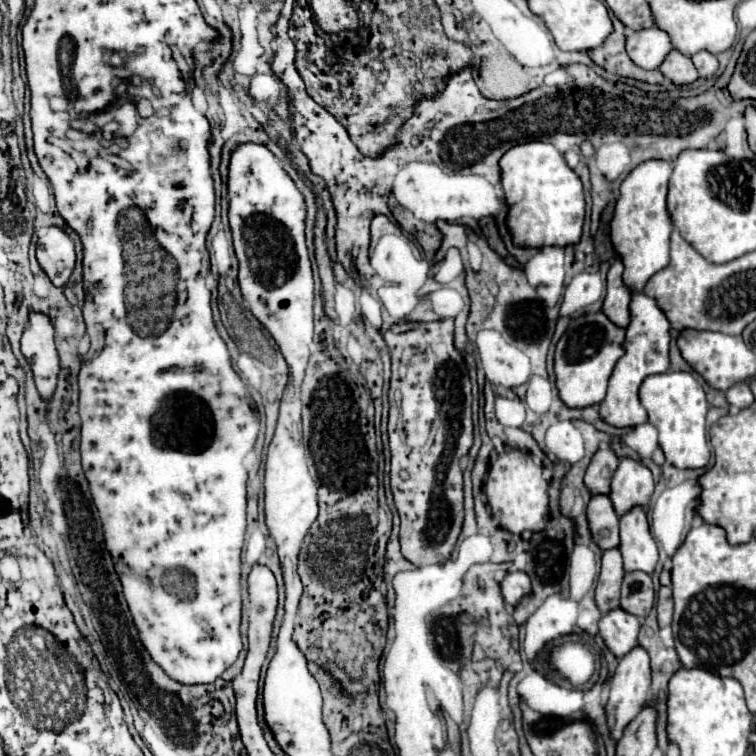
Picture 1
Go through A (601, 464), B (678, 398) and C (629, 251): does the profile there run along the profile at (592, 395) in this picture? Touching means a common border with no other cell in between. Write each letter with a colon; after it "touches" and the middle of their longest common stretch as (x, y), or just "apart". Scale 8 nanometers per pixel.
A: apart
B: apart
C: apart

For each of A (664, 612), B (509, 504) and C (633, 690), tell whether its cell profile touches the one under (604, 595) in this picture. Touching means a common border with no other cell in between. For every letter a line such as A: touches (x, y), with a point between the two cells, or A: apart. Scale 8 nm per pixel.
A: apart
B: apart
C: apart

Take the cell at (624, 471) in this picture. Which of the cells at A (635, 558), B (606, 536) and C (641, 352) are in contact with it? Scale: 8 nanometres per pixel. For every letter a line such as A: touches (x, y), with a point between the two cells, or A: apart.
A: touches (632, 509)
B: touches (613, 506)
C: apart

